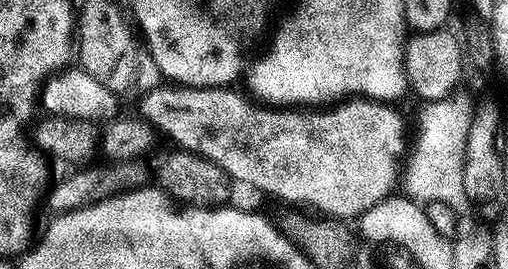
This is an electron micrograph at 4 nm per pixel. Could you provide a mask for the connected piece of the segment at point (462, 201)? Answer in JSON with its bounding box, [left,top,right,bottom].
[406,95,474,215]

